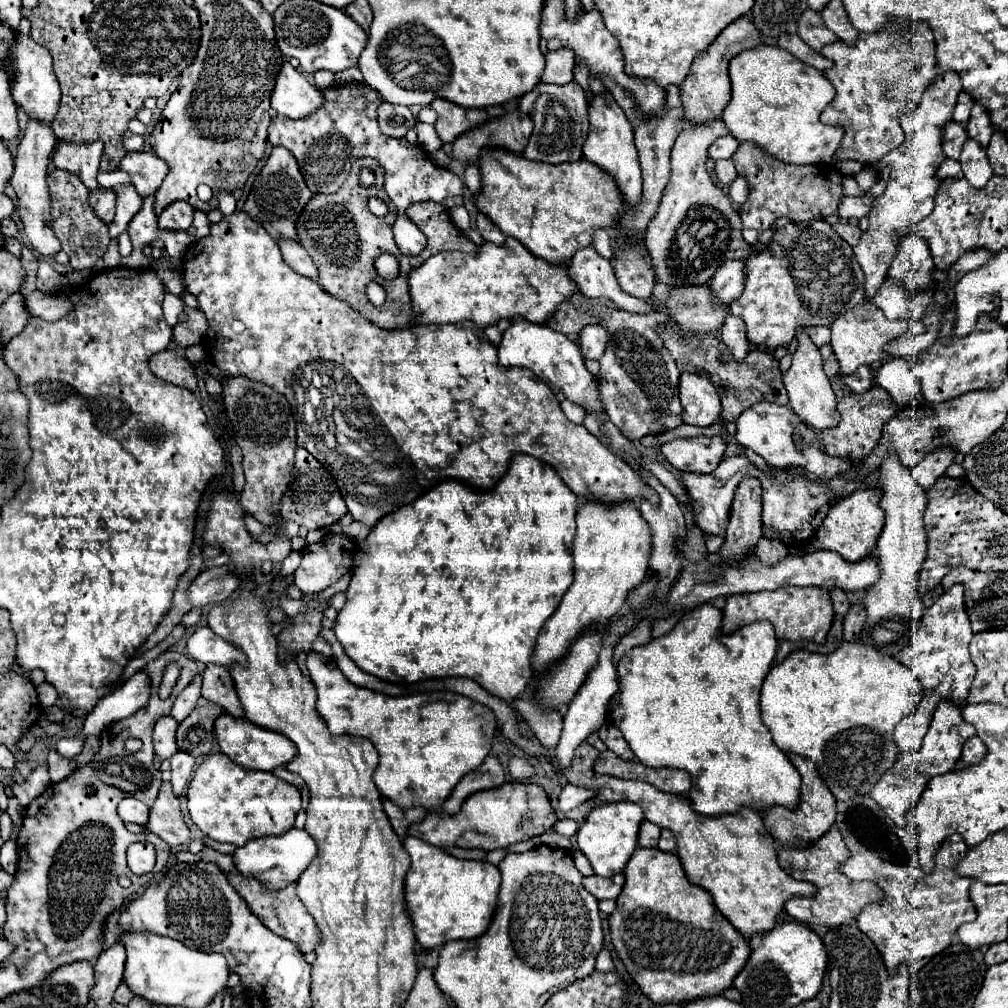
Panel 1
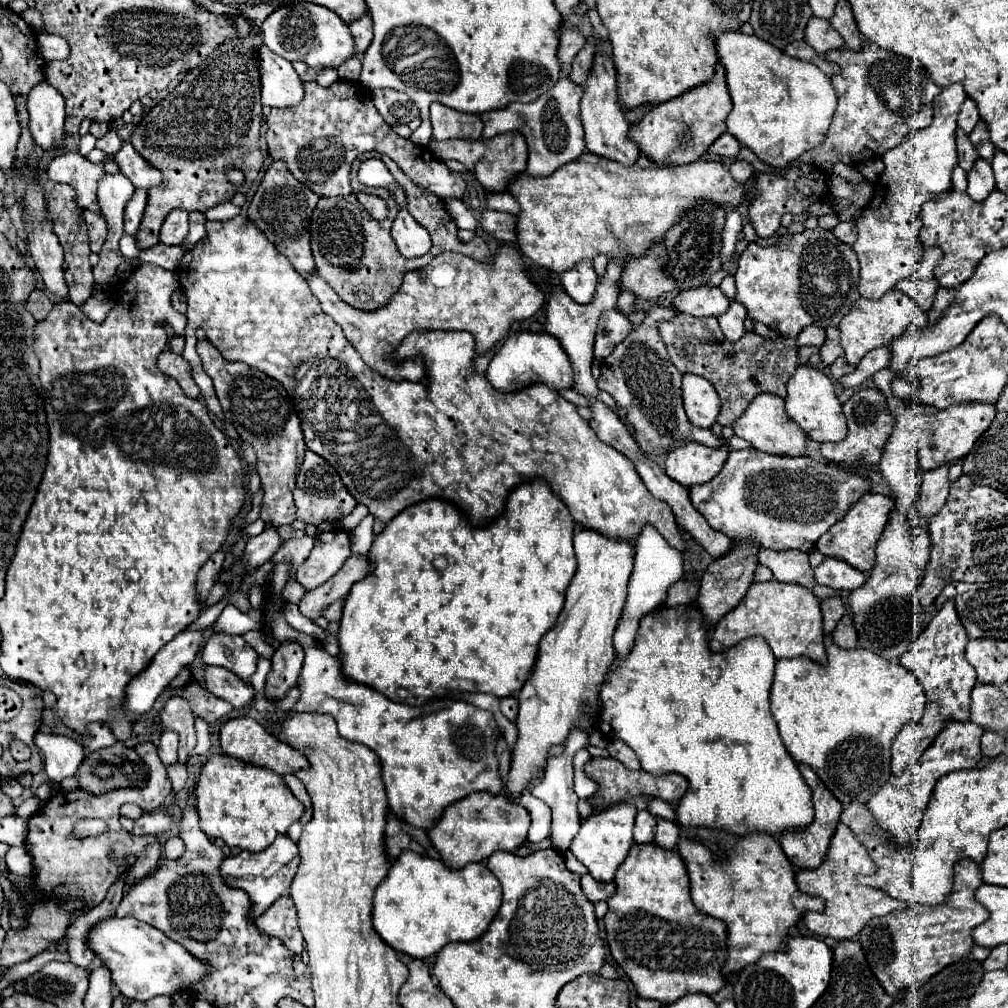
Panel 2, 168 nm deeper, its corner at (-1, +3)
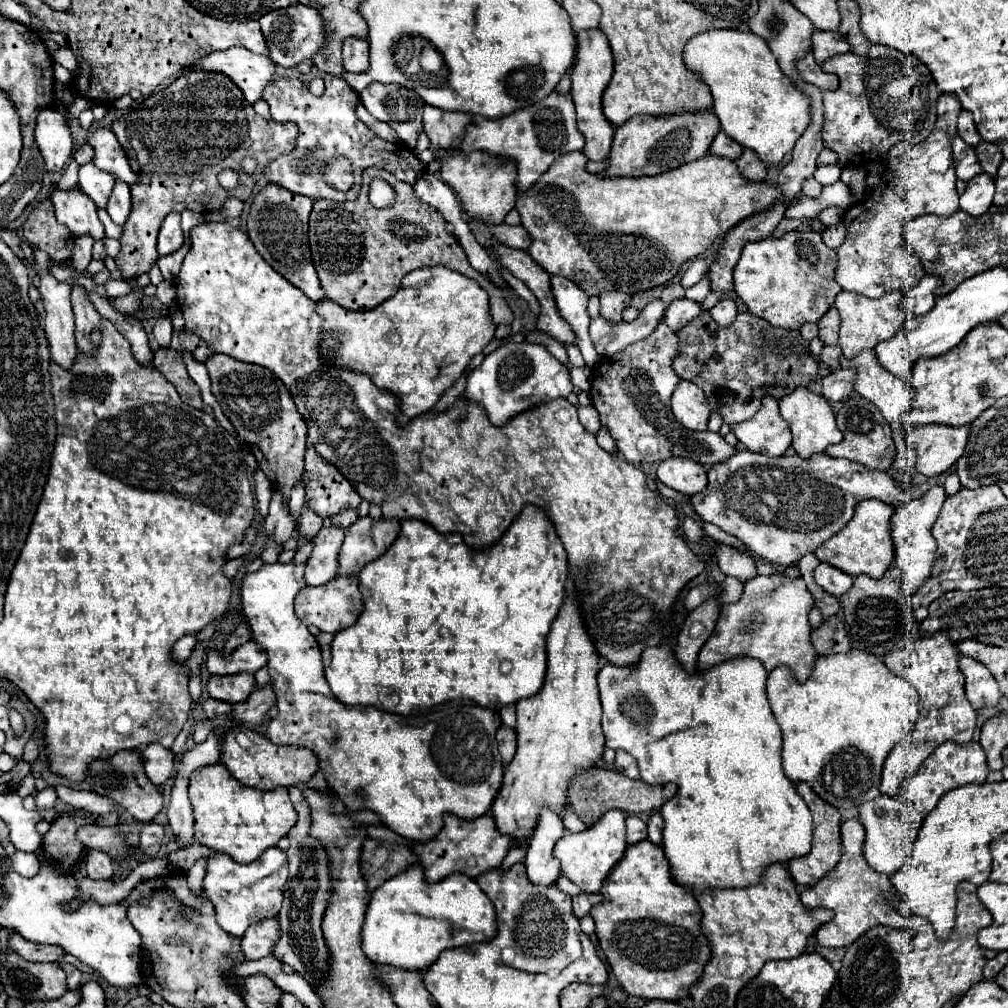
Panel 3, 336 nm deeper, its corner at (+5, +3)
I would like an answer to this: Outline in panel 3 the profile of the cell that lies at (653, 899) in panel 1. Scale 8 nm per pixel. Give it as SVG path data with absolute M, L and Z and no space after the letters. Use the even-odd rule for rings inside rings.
M639 842L627 846L621 862L611 870L601 888L603 902L591 910L595 920L595 934L599 946L617 976L621 988L637 998L645 1000L681 1000L691 994L691 986L699 982L703 968L711 956L707 938L701 932L701 910L689 888L677 884L671 874L669 860L661 846L651 842Z

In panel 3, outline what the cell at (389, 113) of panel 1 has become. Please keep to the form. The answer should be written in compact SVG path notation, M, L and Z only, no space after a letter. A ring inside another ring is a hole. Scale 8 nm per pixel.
M371 84L359 98L373 118L391 124L401 142L409 148L415 146L415 132L421 128L425 104L413 90L397 84Z

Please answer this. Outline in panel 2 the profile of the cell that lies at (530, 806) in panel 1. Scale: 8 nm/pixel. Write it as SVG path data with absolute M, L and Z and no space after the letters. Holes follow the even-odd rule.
M477 792L447 806L441 820L427 834L435 850L441 854L441 862L447 868L457 870L465 864L487 860L497 850L515 852L527 840L529 824L529 812L521 804L505 798L505 794L491 796L487 792Z

